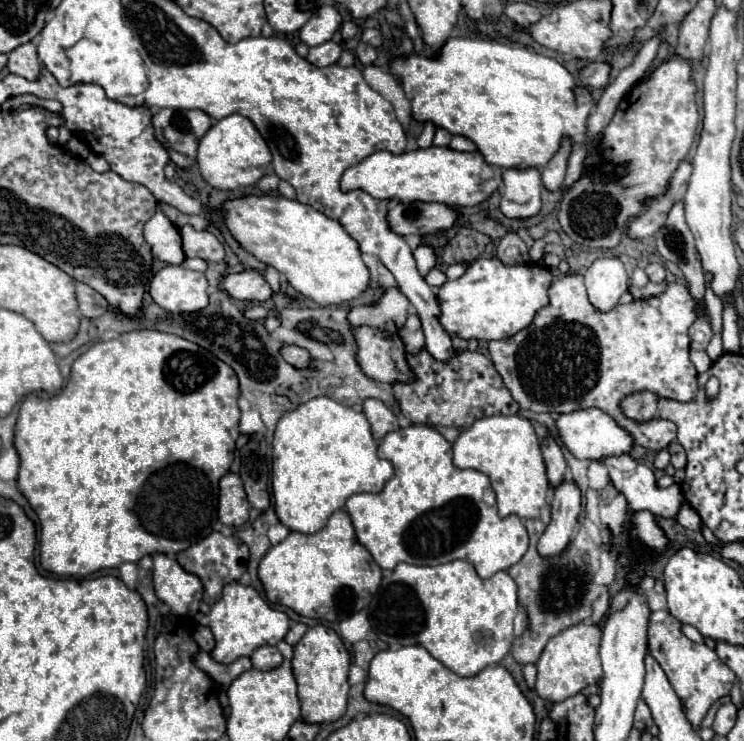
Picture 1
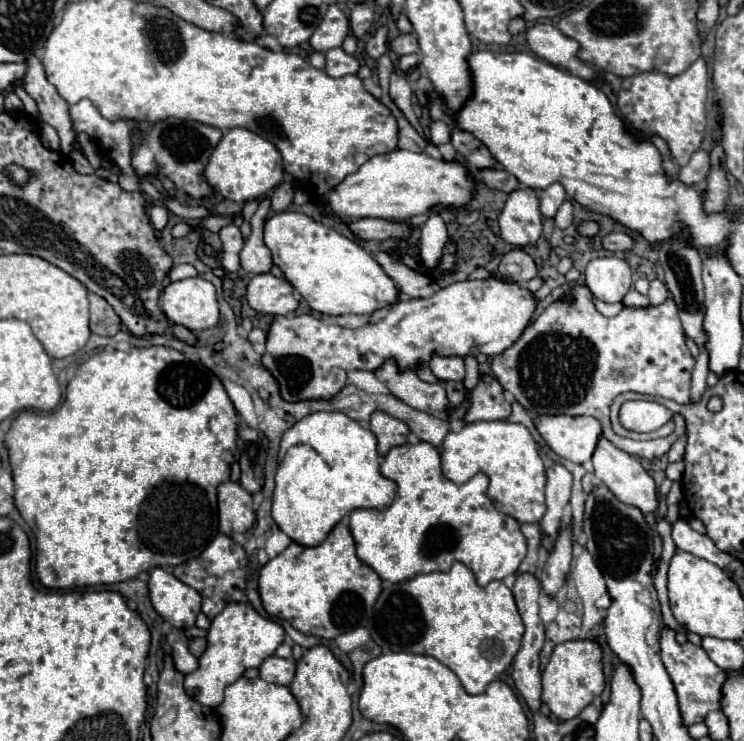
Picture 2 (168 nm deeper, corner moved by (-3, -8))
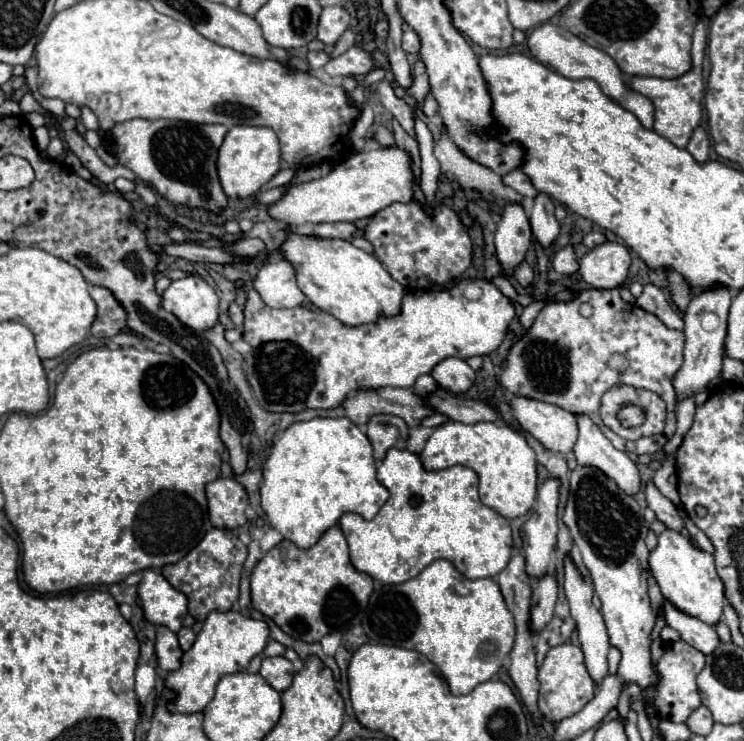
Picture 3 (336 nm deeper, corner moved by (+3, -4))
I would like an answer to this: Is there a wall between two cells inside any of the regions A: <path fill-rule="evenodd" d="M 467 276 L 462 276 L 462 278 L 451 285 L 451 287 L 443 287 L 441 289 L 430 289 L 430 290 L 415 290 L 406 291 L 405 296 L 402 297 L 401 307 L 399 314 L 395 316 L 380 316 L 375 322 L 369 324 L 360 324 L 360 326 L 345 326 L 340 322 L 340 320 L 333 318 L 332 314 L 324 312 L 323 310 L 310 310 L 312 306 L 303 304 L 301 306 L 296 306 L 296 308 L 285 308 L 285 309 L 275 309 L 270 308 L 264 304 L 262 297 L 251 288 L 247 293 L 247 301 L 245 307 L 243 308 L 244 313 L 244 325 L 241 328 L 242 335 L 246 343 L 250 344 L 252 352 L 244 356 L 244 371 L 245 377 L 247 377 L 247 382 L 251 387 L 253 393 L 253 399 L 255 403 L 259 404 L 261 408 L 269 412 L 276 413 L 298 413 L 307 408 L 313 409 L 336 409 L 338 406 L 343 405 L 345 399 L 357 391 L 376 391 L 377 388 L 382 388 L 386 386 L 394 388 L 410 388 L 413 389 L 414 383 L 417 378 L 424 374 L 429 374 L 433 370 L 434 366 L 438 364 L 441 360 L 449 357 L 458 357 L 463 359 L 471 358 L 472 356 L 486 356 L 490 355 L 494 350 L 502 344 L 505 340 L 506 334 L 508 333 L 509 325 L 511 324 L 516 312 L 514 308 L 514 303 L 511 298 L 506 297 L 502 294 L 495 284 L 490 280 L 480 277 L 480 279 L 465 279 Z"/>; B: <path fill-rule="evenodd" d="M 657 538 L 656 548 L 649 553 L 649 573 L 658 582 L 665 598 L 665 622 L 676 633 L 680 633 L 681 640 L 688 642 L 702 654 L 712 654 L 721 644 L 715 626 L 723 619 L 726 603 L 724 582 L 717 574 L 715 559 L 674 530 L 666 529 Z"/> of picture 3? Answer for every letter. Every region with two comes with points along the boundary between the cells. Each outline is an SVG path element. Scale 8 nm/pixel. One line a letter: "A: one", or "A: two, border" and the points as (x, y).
A: one
B: two, border (665, 601), (670, 601), (681, 611), (693, 615), (714, 627)

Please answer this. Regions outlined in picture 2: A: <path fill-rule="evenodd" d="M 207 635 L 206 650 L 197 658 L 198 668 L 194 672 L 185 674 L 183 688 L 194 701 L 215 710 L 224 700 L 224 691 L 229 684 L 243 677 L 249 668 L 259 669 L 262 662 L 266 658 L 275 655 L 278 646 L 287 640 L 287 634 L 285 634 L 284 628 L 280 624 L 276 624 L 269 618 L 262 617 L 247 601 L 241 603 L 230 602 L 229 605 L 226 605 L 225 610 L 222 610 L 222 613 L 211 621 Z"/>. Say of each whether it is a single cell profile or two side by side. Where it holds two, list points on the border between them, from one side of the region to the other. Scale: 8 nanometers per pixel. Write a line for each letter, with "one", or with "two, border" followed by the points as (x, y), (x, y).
A: one

